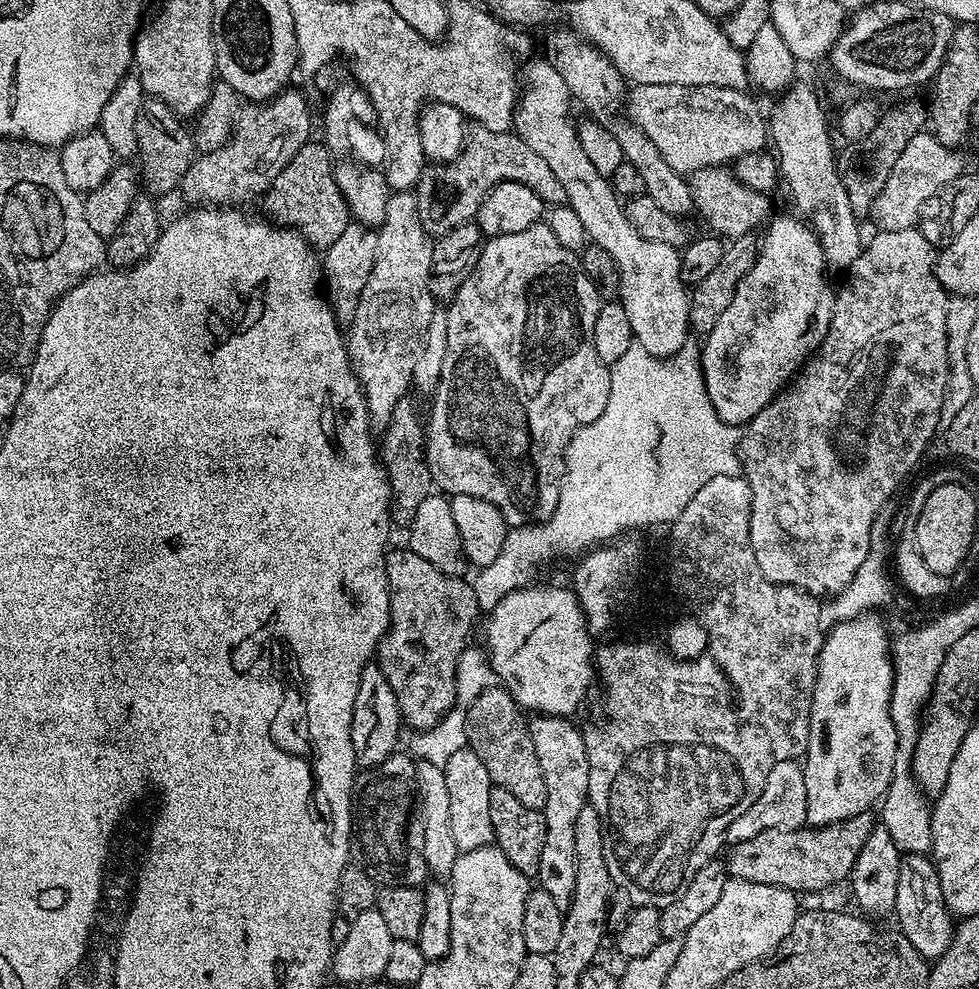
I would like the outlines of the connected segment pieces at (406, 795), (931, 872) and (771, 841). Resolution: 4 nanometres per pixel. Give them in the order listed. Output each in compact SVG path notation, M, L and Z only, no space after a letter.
M397 750L377 768L361 771L352 786L350 856L380 886L420 888L430 876L426 866L426 826L416 785L416 765L415 759Z
M913 852L905 855L900 861L900 869L898 870L898 886L897 898L894 911L894 918L900 923L899 935L910 942L910 946L914 946L914 950L918 950L918 954L929 962L935 962L940 956L946 953L947 947L950 946L953 931L954 917L949 912L944 895L942 894L942 882L938 878L938 870L936 869L933 857L922 852Z
M866 811L836 824L775 828L763 832L731 849L732 853L726 859L726 871L733 880L762 882L797 894L832 888L851 877L855 862L872 834L872 816L871 811Z

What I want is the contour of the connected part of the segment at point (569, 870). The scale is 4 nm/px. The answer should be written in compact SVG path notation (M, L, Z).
M536 714L531 717L528 733L532 736L534 750L538 754L538 766L542 766L542 778L546 778L546 802L542 809L546 822L546 842L542 842L542 858L538 858L535 879L538 887L554 898L559 908L568 909L574 898L574 882L578 879L578 853L574 850L574 825L578 814L588 804L590 786L590 762L584 745L584 733L563 716Z

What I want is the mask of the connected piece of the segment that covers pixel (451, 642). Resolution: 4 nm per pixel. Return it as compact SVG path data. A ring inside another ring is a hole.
M407 546L393 547L384 557L384 578L386 581L386 604L390 609L390 623L383 636L379 637L374 653L394 698L398 698L400 714L405 725L412 728L432 730L445 719L456 704L456 663L465 655L468 635L476 624L480 604L476 601L477 589L460 576L450 576L435 568L426 558L413 552Z

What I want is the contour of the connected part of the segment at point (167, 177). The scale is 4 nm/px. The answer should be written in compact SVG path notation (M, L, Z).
M145 98L138 110L138 118L134 122L137 134L138 161L144 167L142 180L148 183L147 191L168 192L179 189L180 180L186 174L186 170L192 165L194 159L194 145L191 131L184 128L185 121L176 115L176 112L166 106L166 102L155 98Z

